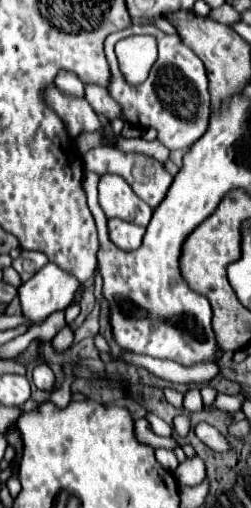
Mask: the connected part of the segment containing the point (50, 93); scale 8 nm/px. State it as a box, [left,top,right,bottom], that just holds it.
[45,87,103,137]

